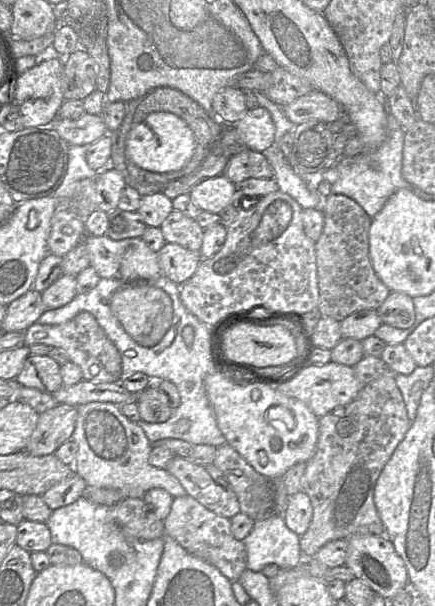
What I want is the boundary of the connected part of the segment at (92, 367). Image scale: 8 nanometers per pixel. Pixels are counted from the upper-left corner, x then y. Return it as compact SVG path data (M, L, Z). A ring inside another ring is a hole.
M87 311L59 325L34 323L25 331L24 344L26 346L45 344L64 350L69 360L81 368L83 380L93 383L109 383L120 381L123 377L122 359L118 349L107 337L96 318Z

